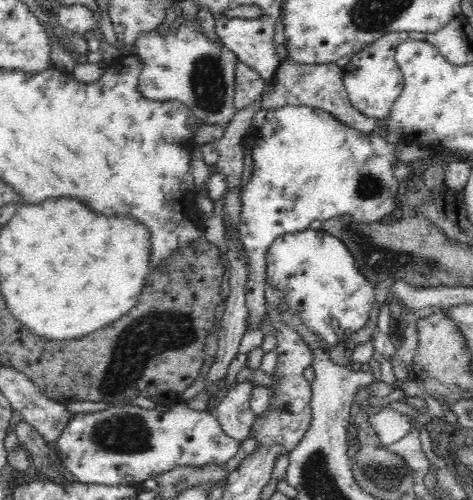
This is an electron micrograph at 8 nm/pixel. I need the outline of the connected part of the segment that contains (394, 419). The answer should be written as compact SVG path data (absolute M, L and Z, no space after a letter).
M388 407L381 408L381 411L369 415L369 422L383 445L393 444L405 438L410 432L411 418L399 411L391 410Z

